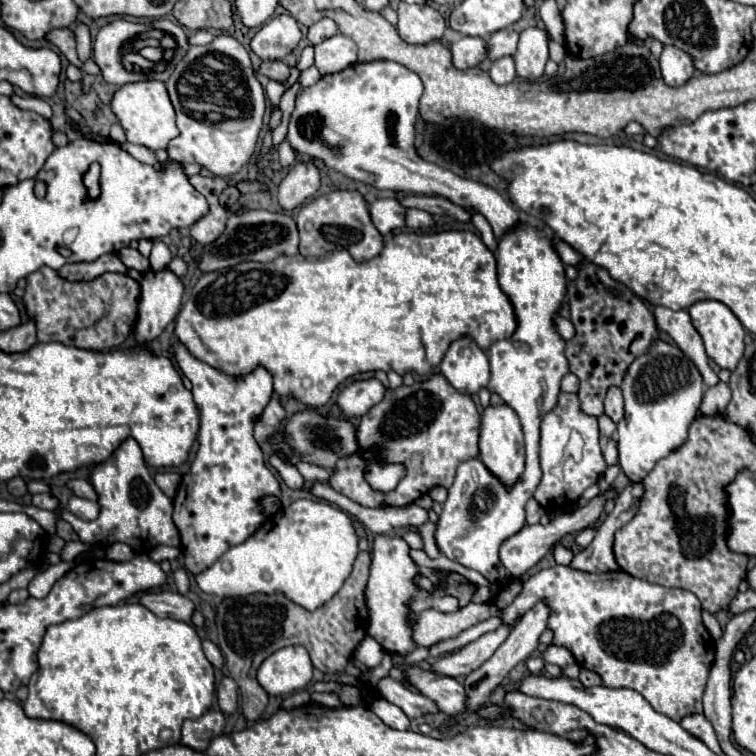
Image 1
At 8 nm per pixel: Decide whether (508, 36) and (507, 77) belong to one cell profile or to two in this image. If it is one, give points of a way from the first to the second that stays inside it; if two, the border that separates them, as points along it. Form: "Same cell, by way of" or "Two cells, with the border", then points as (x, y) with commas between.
Two cells, with the border (487, 64), (490, 64), (495, 60), (499, 60), (499, 58), (504, 58), (505, 56), (513, 57)

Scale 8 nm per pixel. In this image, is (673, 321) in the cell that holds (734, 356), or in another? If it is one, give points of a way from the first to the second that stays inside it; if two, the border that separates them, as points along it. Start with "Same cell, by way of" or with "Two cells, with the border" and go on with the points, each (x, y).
Two cells, with the border (687, 309), (695, 330), (699, 332), (703, 339), (705, 352), (710, 359)

